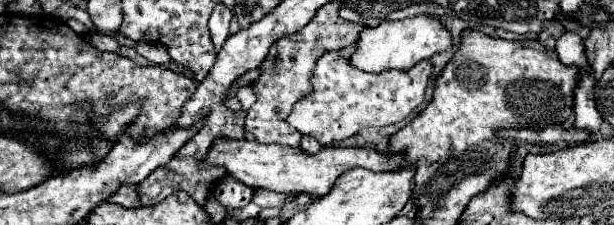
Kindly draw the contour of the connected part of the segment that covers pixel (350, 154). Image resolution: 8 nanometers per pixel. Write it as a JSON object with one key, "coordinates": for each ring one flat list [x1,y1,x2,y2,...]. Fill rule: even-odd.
{"coordinates":[[217,138,203,158,205,166,223,166,227,174,249,188,267,188,283,194,299,194,307,192,311,196,323,196,331,190,337,176,341,176,347,168,363,166,373,172,395,170,401,168,403,154,379,154,375,150,365,148,321,148,317,154,307,154,305,150,295,150,279,144,261,144,255,140,231,140]]}

